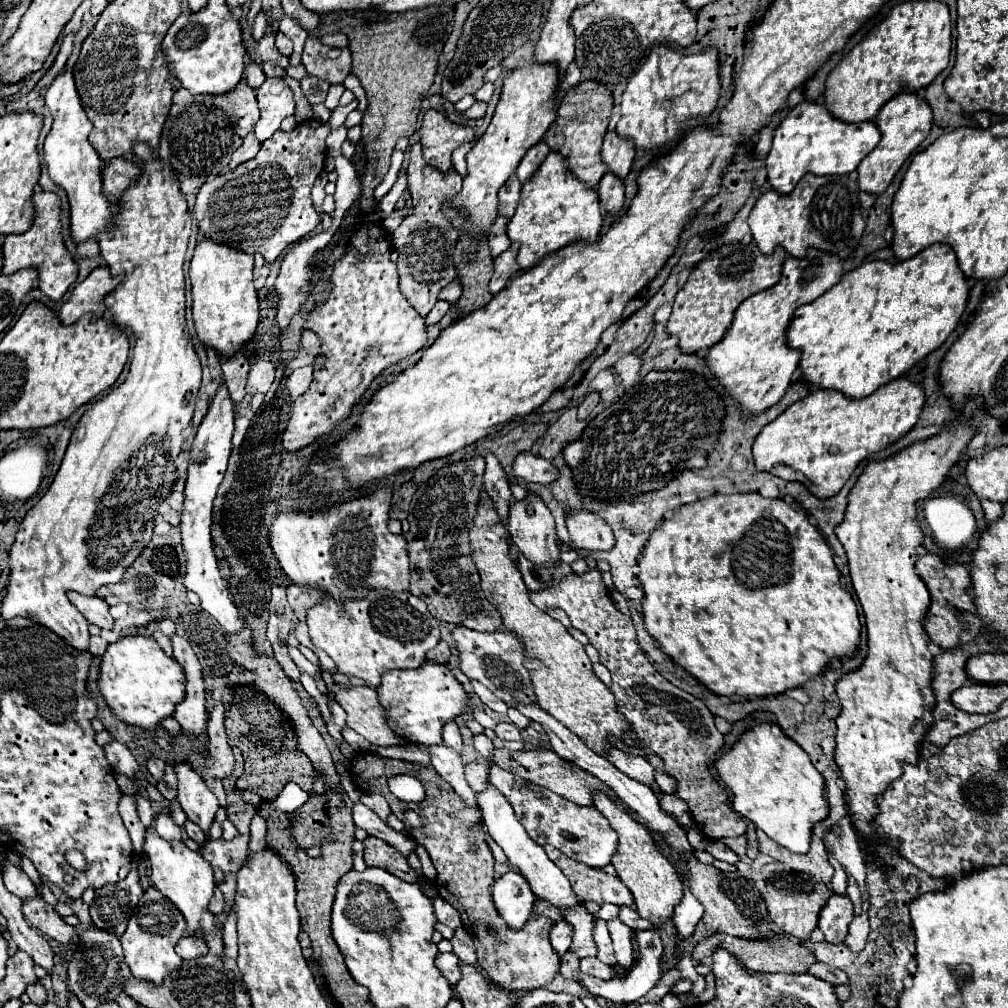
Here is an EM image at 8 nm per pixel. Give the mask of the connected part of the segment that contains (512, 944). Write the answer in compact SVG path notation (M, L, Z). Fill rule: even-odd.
M359 753L357 757L351 759L349 763L351 779L353 783L367 793L381 793L395 817L401 821L405 809L417 811L421 817L423 827L421 829L407 829L407 833L427 849L435 869L437 869L437 883L435 889L437 893L451 903L459 913L469 929L475 947L477 947L477 961L481 969L503 989L507 991L533 991L547 987L555 975L559 973L561 957L553 949L549 941L549 929L553 921L545 915L535 915L525 923L519 931L509 929L501 917L495 911L495 905L491 901L491 885L493 885L493 855L483 839L483 833L477 829L477 823L481 821L479 809L467 807L451 789L447 781L443 781L433 767L419 767L407 761L397 761L397 759L385 759L375 753ZM393 775L413 775L417 777L423 787L425 787L425 799L421 803L403 803L397 799L389 787L387 781Z

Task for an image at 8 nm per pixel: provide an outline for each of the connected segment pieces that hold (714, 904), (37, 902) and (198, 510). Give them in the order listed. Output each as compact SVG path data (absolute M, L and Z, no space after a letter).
M695 853L689 855L689 863L683 863L683 869L685 871L681 873L681 879L683 879L683 883L689 883L689 887L693 887L693 895L701 901L701 905L705 907L705 913L701 917L701 923L695 927L695 933L689 939L679 941L683 953L677 961L677 967L667 971L663 975L663 979L667 979L669 985L673 985L681 979L690 980L693 982L693 992L699 996L704 991L706 984L704 977L697 973L691 959L697 941L701 941L703 937L707 937L715 931L725 931L729 935L739 935L745 939L769 937L771 933L781 933L781 931L777 929L777 925L771 923L765 901L751 879L745 879L741 873L723 873L723 871L715 869L713 865L705 865L695 857Z
M43 897L23 903L23 915L35 929L39 929L39 933L51 937L59 945L67 945L77 933L73 925L65 923L61 915L49 903L43 901Z
M221 387L215 395L215 399L209 405L209 411L203 419L203 423L197 429L195 441L191 445L191 461L189 461L189 475L187 475L187 485L185 485L185 503L183 503L183 515L181 515L181 537L183 537L183 547L187 553L187 575L185 575L185 587L193 593L199 595L201 607L211 613L223 631L227 635L239 633L245 623L239 617L237 607L233 605L229 597L229 589L225 579L221 577L219 563L213 555L211 549L211 509L213 501L217 495L217 487L225 475L227 461L231 455L231 435L233 435L233 401L227 393L227 387Z

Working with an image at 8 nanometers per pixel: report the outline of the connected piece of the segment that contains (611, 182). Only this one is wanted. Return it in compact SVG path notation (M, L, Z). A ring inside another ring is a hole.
M605 173L597 185L597 195L603 205L603 211L609 215L617 215L623 207L623 183L613 173Z

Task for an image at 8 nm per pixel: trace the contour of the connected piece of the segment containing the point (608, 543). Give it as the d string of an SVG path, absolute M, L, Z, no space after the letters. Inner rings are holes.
M573 511L567 515L567 529L573 547L583 553L611 551L615 537L607 523L587 511Z

